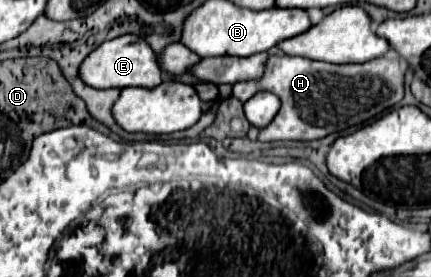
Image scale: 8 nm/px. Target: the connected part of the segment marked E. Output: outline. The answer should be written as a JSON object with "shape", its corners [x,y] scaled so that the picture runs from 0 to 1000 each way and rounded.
{"shape":[[[283,126],[255,148],[232,155],[186,235],[181,271],[195,300],[218,321],[283,321],[283,314],[339,314],[353,321],[376,300],[376,256],[362,227],[362,191],[343,170],[329,134],[316,126]]]}

